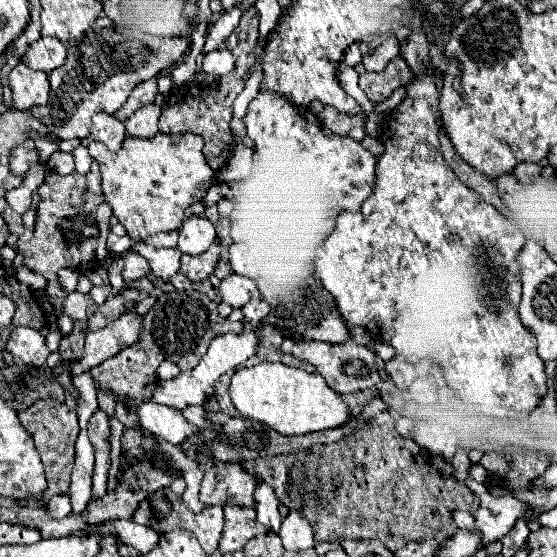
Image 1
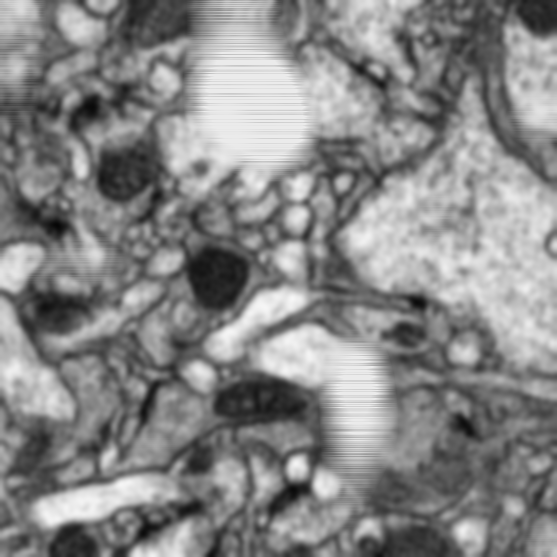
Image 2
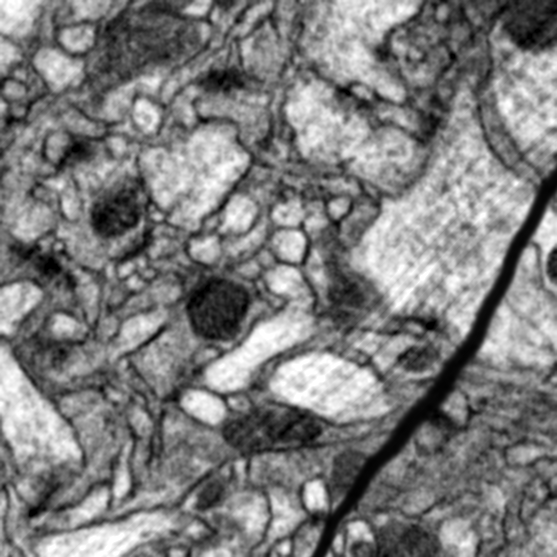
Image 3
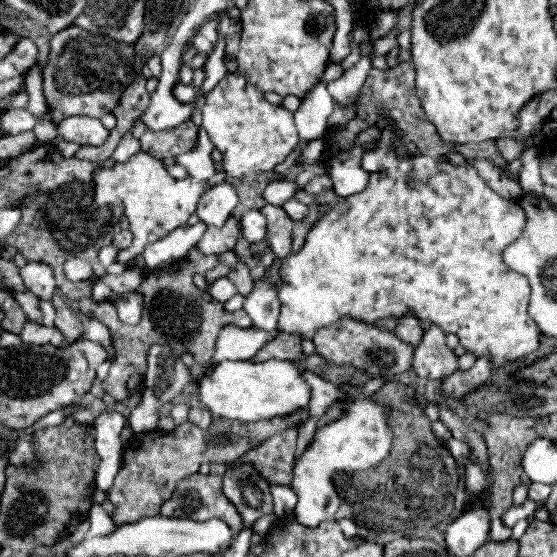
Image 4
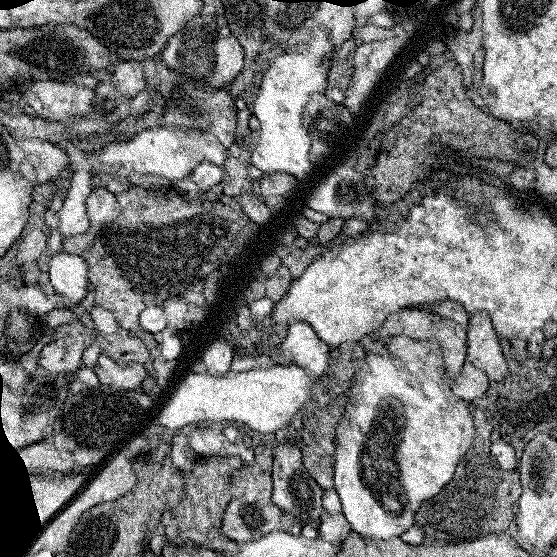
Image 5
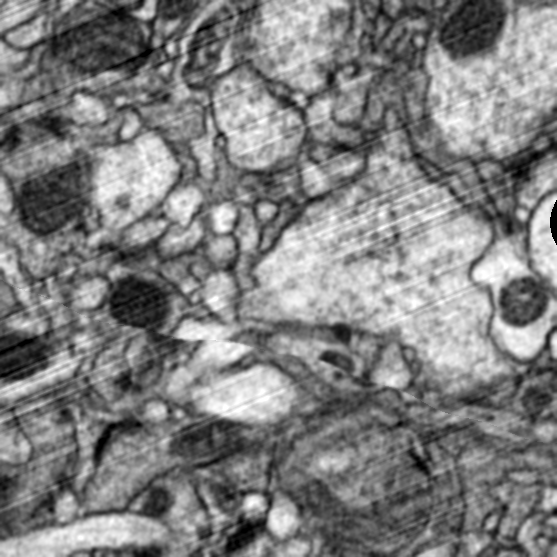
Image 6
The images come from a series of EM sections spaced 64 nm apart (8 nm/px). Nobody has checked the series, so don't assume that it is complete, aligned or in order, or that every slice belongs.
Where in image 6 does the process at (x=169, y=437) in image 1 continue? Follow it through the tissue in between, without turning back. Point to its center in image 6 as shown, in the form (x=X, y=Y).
(x=158, y=412)

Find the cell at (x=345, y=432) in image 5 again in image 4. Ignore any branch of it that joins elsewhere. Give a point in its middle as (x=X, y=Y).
(x=361, y=439)

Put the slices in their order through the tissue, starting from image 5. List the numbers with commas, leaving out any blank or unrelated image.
5, 4, 6, 2, 3, 1

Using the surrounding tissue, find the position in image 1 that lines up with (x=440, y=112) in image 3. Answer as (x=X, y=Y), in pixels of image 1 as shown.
(x=396, y=125)

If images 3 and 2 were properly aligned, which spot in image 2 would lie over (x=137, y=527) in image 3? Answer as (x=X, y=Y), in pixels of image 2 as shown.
(x=121, y=491)

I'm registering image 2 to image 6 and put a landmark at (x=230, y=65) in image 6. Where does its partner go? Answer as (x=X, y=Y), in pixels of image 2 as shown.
(x=309, y=34)

